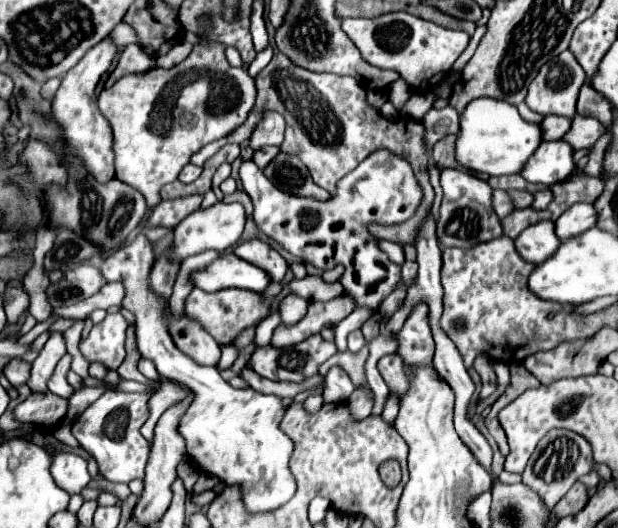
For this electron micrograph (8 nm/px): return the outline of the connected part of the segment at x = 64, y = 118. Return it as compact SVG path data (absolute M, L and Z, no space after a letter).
M111 36L103 38L97 46L93 46L79 62L73 66L67 76L61 80L61 86L53 98L53 114L57 122L63 128L65 134L65 146L67 150L75 152L79 158L83 158L87 170L99 180L107 182L115 178L115 168L113 168L113 132L109 122L101 116L97 108L97 82L101 76L109 70L113 58L117 56L117 46Z

